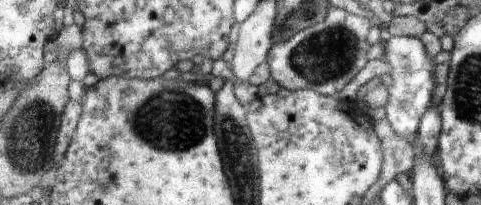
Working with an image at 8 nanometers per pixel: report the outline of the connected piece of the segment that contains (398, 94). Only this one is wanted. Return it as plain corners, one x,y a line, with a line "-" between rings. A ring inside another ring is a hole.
386,36
386,57
388,64
393,68
390,74
394,80
393,85
388,90
388,104
385,106
386,119
391,123
394,131
409,142
413,134
420,126
419,120
424,116
424,112
431,106
431,90
433,90
433,79
431,70
433,64
425,54
425,48
421,44
421,39
417,37

